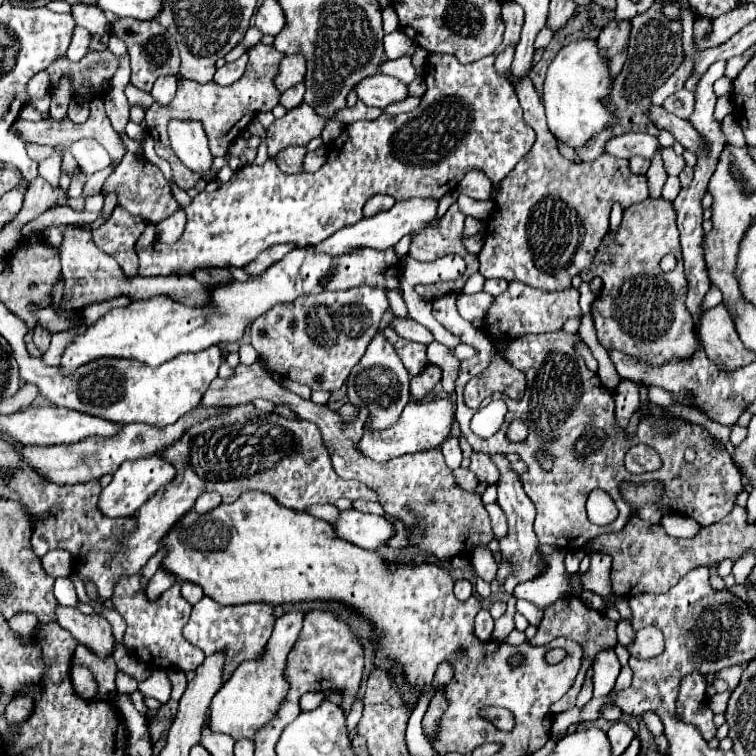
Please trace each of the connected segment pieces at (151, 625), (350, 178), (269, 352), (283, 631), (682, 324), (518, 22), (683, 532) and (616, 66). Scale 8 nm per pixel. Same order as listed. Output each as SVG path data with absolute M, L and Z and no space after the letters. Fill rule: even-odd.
M140 572L134 574L134 576L120 578L120 582L116 582L112 594L114 610L128 624L128 628L124 632L124 646L128 648L128 652L132 652L138 660L142 660L150 668L154 668L154 666L162 668L162 670L180 668L184 672L196 670L202 664L202 660L204 660L204 652L200 648L192 646L182 636L182 628L184 628L184 624L190 618L192 606L182 598L180 586L172 586L158 600L150 602L146 598L146 592L142 588L140 578L142 578Z
M432 52L424 66L426 92L420 98L420 106L412 112L400 116L378 116L376 120L358 120L348 124L338 136L334 146L328 146L328 158L322 168L314 174L284 174L278 170L274 160L264 164L246 164L240 166L232 180L220 184L212 180L206 188L184 206L186 212L186 230L182 238L172 244L154 242L150 248L138 250L140 256L140 276L156 276L182 272L190 274L194 268L210 266L244 266L252 262L262 250L292 242L298 246L320 244L336 230L356 224L362 218L362 206L374 194L390 194L396 200L406 200L412 196L420 198L442 198L444 194L456 190L460 180L470 170L482 170L492 182L500 182L532 148L536 134L524 122L522 108L518 104L514 86L502 78L494 68L494 56L486 56L472 64L460 64L452 54Z
M372 286L302 296L292 304L278 304L268 314L256 318L250 326L252 346L260 360L264 360L268 368L282 378L306 384L312 390L334 392L346 382L350 370L364 356L366 346L380 330L386 310L386 292Z
M300 610L282 614L276 620L268 646L264 648L264 658L260 658L260 662L244 662L244 666L238 666L232 672L232 678L228 678L228 682L224 682L222 688L214 694L208 716L208 728L212 732L230 734L234 740L240 738L254 740L256 730L260 730L260 726L266 726L268 722L272 722L272 718L276 718L280 702L284 702L284 698L288 696L288 680L284 678L284 664L302 628L302 616L304 614Z
M660 196L626 208L618 234L610 238L610 250L606 256L606 264L602 264L600 256L594 260L594 264L598 264L598 274L604 280L592 306L600 344L640 358L648 366L664 366L672 360L692 356L700 342L684 302L688 288L672 202ZM666 254L674 254L678 258L678 266L670 274L660 270L660 258Z
M512 1L510 4L503 5L501 8L502 19L505 23L504 44L498 48L498 52L502 52L510 42L518 42L520 38L520 28L524 22L524 10Z
M666 514L662 518L662 528L670 534L670 536L680 536L680 538L690 538L690 536L696 536L702 526L688 518L688 516L680 516L680 514Z
M612 18L598 36L598 46L604 56L610 58L610 74L612 78L618 76L622 70L622 64L626 60L626 50L628 50L628 34L630 34L630 22L616 22Z

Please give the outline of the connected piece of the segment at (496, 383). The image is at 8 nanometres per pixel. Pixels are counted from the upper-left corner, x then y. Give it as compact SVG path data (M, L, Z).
M500 356L492 358L492 364L480 374L474 376L464 388L464 402L470 408L478 408L484 398L492 396L494 392L504 392L510 398L518 398L524 394L526 378L522 372L508 366L506 360Z

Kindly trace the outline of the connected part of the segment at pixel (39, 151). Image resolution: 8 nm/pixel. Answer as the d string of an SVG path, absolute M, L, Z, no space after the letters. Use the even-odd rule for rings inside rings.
M26 142L26 150L28 150L28 156L36 162L42 162L44 158L54 154L52 146L40 146L40 144L32 144L32 142Z

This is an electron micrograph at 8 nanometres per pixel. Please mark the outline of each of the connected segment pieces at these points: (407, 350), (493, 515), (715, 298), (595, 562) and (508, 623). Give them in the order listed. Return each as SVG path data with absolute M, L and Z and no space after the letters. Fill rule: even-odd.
M388 324L384 328L384 336L394 346L396 354L400 356L400 360L406 366L410 376L416 376L416 374L420 374L424 370L424 366L428 364L428 360L426 360L426 344L418 344L418 342L410 342L410 340L400 338L396 334L396 330L392 328L392 324Z
M486 504L486 510L488 510L490 520L492 520L494 536L496 536L496 538L502 538L502 536L506 534L506 518L504 518L504 512L502 512L500 506L496 506L496 504Z
M712 286L712 288L710 288L710 292L707 292L706 295L704 296L702 308L704 310L708 310L708 308L716 306L718 302L722 302L722 294L720 294L720 290L718 290L716 286Z
M588 552L590 556L590 568L586 574L582 574L582 586L584 590L592 590L596 594L602 594L604 598L610 598L608 606L614 604L612 598L612 584L610 584L610 568L612 560L606 554L600 552Z
M508 600L508 608L502 618L496 620L494 634L510 634L514 630L514 614L516 614L516 600Z

